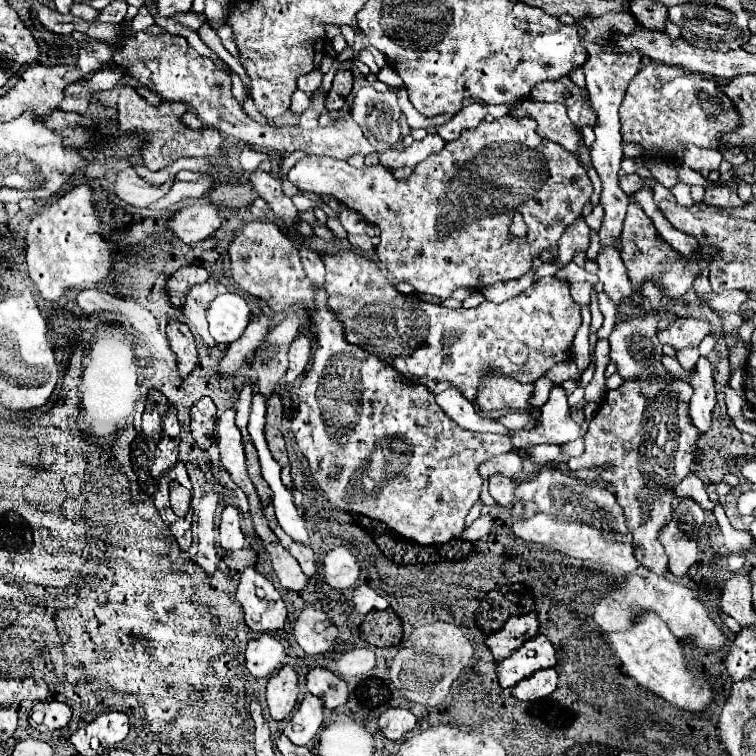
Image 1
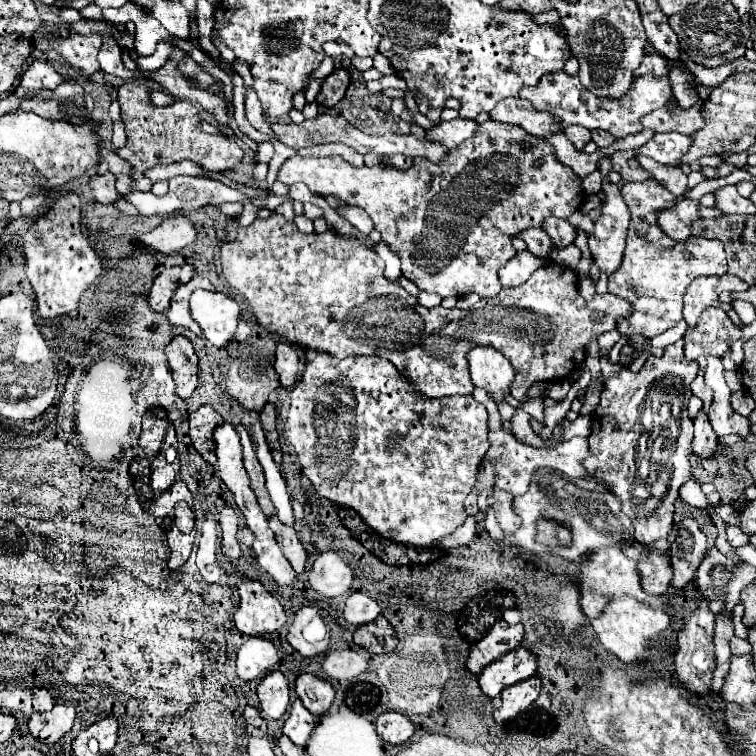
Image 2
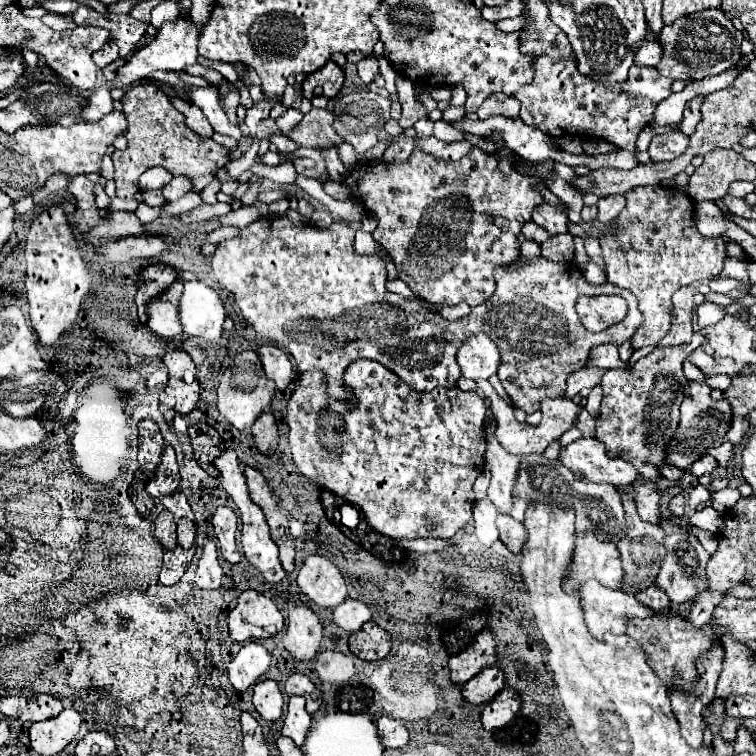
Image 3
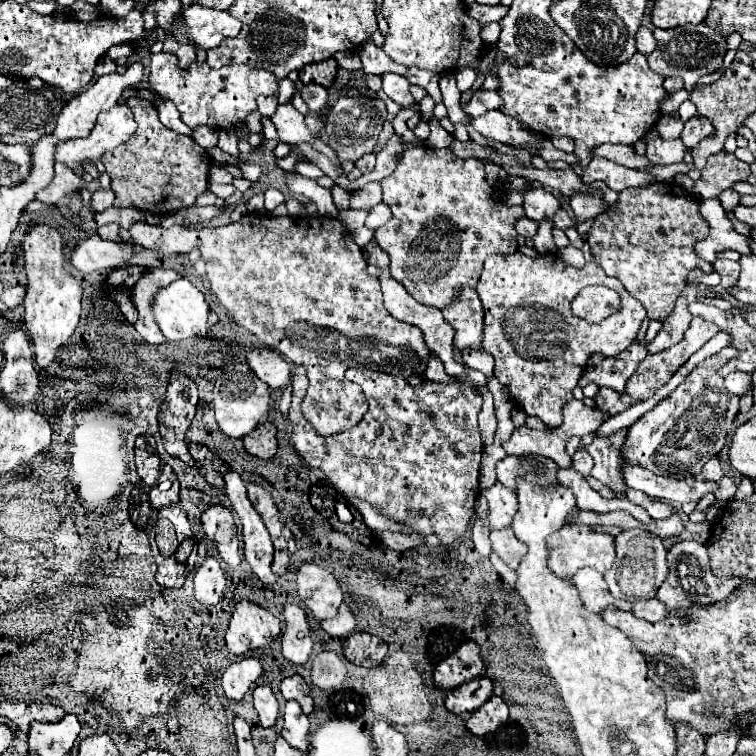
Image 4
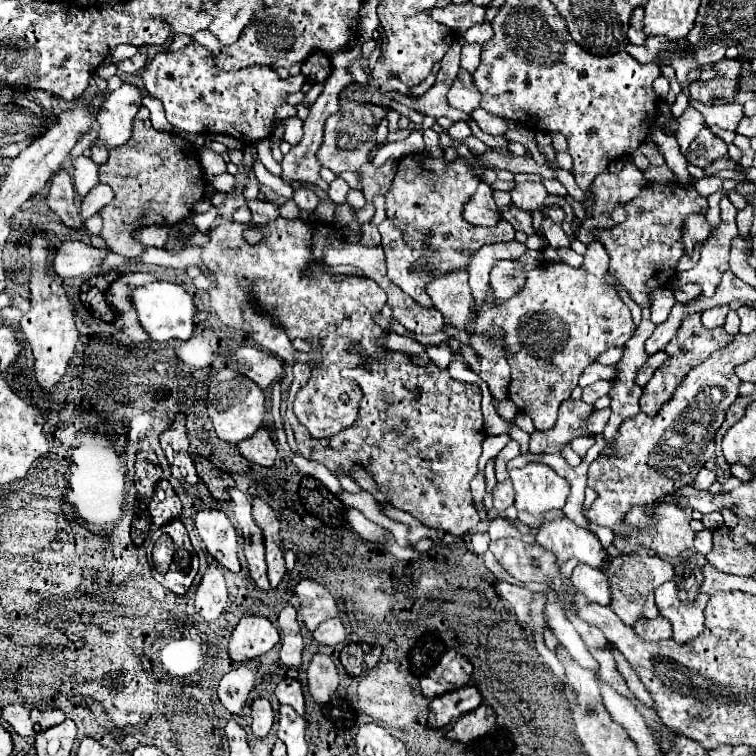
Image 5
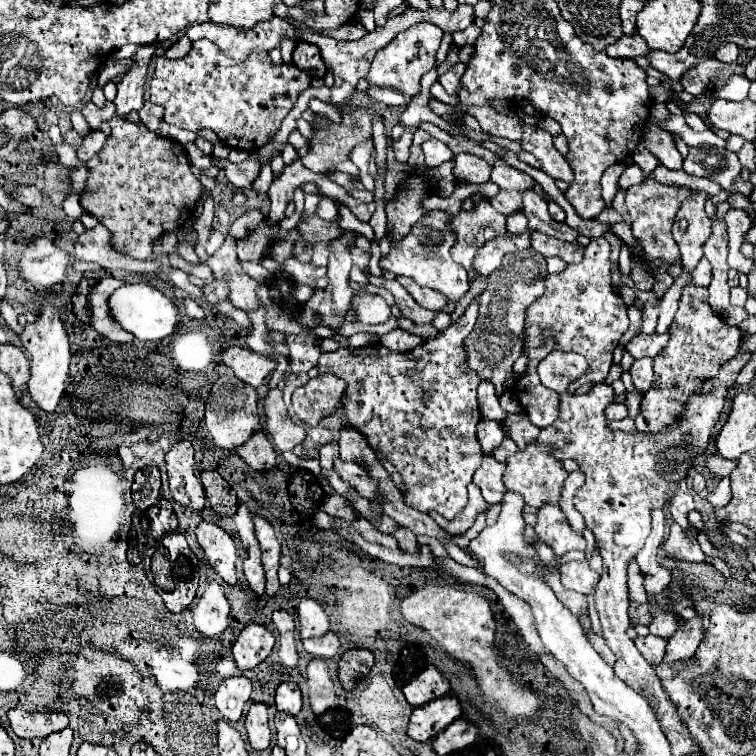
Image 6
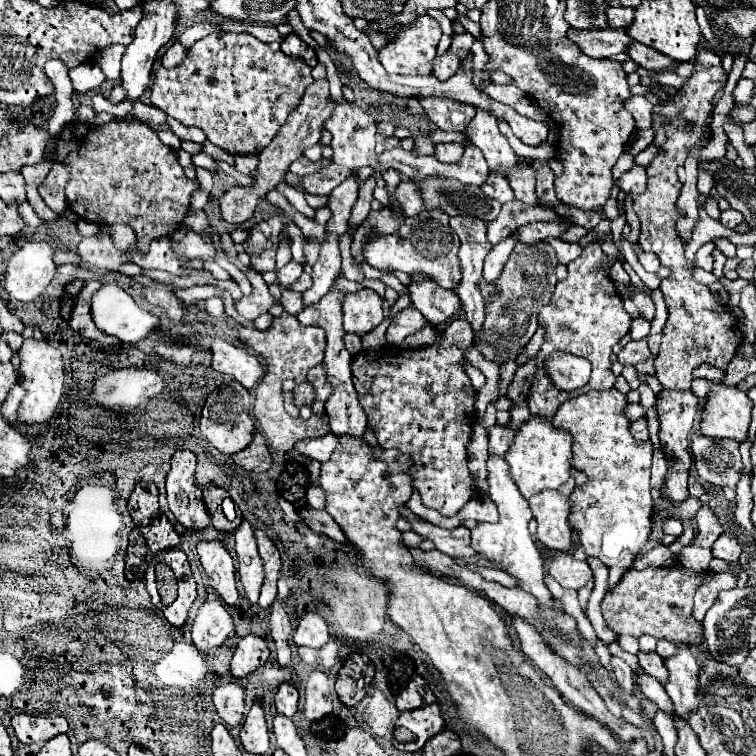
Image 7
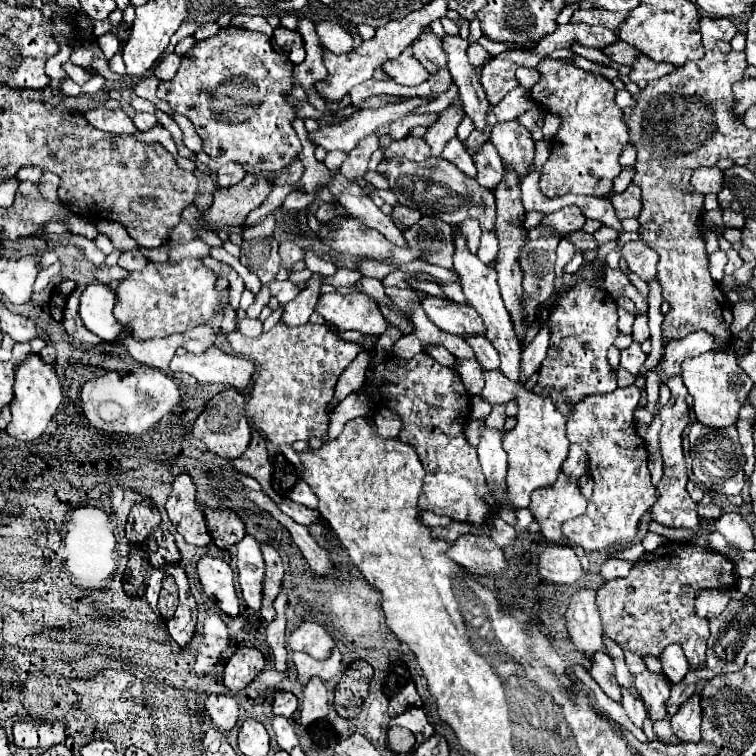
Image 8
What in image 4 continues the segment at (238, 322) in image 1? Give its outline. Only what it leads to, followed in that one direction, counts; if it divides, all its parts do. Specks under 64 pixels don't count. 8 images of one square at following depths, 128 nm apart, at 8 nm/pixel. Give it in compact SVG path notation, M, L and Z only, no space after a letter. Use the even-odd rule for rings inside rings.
M186 278L174 280L172 284L168 284L168 288L160 288L160 292L156 292L152 300L152 312L166 340L174 342L192 336L206 336L208 332L208 304L204 300L204 294Z

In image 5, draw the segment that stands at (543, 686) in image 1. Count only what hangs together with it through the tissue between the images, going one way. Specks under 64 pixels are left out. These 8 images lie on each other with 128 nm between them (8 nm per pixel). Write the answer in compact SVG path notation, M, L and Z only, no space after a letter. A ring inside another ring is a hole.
M478 706L476 710L464 714L444 736L448 740L456 740L456 742L470 742L478 736L484 736L488 730L492 730L496 724L496 714L490 706Z

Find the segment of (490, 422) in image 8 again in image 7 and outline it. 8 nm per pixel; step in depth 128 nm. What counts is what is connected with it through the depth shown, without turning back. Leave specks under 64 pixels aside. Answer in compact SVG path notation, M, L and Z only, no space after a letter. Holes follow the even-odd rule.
M494 424L488 432L490 436L490 452L496 452L496 454L502 454L504 450L508 450L508 444L512 442L512 430L502 426L502 424Z

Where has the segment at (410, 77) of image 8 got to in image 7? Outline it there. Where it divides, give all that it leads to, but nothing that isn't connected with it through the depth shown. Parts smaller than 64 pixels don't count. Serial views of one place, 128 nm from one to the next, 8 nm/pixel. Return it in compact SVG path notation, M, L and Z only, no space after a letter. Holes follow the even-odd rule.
M425 14L404 30L396 42L378 52L378 60L388 74L426 76L432 74L432 58L442 37L438 22Z

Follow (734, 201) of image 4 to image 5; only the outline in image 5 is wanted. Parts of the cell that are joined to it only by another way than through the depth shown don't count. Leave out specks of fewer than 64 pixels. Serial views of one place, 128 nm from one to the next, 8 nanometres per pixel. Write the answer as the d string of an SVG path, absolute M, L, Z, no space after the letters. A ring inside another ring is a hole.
M724 196L720 200L720 226L710 234L706 244L700 248L700 260L698 264L682 274L674 276L674 282L670 284L672 290L680 288L682 284L696 282L702 286L702 292L706 296L714 296L716 286L720 284L722 274L728 270L728 254L730 254L730 242L738 236L736 228L736 208L732 202Z

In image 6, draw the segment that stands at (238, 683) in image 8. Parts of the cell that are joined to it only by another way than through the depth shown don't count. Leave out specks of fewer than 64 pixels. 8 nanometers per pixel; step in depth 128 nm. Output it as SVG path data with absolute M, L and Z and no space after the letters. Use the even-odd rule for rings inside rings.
M248 624L236 638L232 646L232 654L240 670L252 670L266 660L272 648L274 648L272 632L268 632L264 626Z

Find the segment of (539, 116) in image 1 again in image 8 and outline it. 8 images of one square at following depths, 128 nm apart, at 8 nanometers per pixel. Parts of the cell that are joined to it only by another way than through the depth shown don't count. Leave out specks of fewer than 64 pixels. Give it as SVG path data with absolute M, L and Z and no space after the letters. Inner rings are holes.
M432 32L420 34L420 36L410 44L410 48L412 48L414 58L416 58L430 74L434 74L438 68L446 66L444 50L440 48L440 40L436 38L436 34L432 34Z

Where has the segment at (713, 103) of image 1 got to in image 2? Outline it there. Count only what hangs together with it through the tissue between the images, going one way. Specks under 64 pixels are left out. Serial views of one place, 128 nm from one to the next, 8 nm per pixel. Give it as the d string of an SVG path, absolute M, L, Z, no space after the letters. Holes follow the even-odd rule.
M650 52L640 62L640 68L636 68L636 76L644 76L644 74L668 76L668 68L666 66L668 66L668 60L664 56L660 56L658 52ZM696 104L696 108L690 108L690 110L684 110L678 106L674 112L668 112L666 108L662 108L644 116L642 126L654 132L680 132L680 134L692 136L692 132L696 132L696 128L704 124L704 120L700 120L700 108L702 104Z

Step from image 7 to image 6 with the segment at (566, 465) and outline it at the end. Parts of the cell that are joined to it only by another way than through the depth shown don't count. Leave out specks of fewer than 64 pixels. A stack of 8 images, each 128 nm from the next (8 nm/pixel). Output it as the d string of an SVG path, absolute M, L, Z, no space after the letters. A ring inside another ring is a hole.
M532 440L524 450L518 450L506 460L506 472L504 472L506 488L512 488L518 494L522 494L524 502L530 508L540 508L544 502L560 500L560 490L564 480L568 478L568 472L564 470L562 462L552 456L552 450L554 448L550 444L538 444L538 440Z

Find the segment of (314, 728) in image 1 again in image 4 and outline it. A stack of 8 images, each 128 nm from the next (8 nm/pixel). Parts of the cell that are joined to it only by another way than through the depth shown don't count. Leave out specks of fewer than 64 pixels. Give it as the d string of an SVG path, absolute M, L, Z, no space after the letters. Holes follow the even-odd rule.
M290 700L286 702L284 708L284 728L282 728L282 738L296 750L308 750L308 728L310 722L308 718L302 714L300 706Z

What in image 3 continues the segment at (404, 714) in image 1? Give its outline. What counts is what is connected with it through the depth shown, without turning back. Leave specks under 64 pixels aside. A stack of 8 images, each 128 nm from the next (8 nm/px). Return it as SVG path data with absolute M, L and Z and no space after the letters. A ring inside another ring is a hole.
M388 716L378 720L378 736L386 748L404 748L408 744L408 730L402 726L402 722Z

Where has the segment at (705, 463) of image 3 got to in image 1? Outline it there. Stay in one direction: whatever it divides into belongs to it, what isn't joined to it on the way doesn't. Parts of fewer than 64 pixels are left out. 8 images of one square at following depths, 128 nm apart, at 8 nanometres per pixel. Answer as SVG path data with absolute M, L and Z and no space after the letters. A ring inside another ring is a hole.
M700 358L696 364L696 376L690 376L689 371L686 370L680 370L678 374L694 388L694 396L690 402L690 416L694 420L694 426L700 430L700 434L706 434L710 430L712 410L716 404L716 390L714 390L710 362L706 358Z

